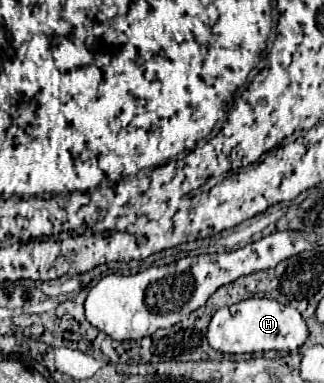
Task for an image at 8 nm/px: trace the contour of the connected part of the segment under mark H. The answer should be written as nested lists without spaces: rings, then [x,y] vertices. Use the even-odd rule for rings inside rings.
[[[245,299],[235,305],[219,309],[207,331],[207,341],[215,351],[241,355],[241,353],[263,353],[263,351],[295,351],[307,339],[307,325],[301,313],[273,299]]]

